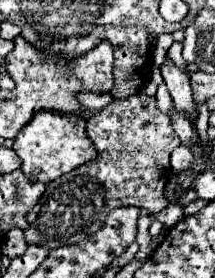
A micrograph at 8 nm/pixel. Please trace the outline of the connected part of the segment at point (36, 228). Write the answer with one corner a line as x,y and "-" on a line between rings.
141,93
127,99
115,99
87,119
87,135
97,147
97,159
47,185
41,201
27,215
27,243
45,245
47,249
73,245
87,237
85,231
95,233
101,229
107,211
135,205
159,213
169,205
163,197
165,179
169,181
169,155
181,145
181,139
173,133
169,117
157,109
155,97

